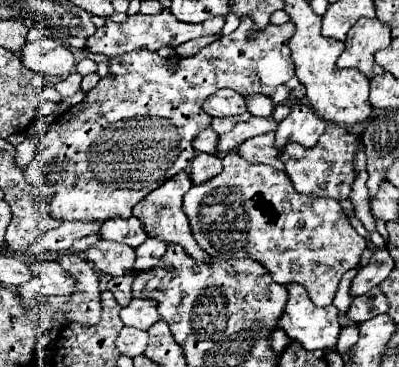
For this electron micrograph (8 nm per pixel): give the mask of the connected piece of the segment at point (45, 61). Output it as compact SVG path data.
M43 35L37 41L27 41L21 49L21 63L47 77L65 77L75 67L75 57L63 41Z

